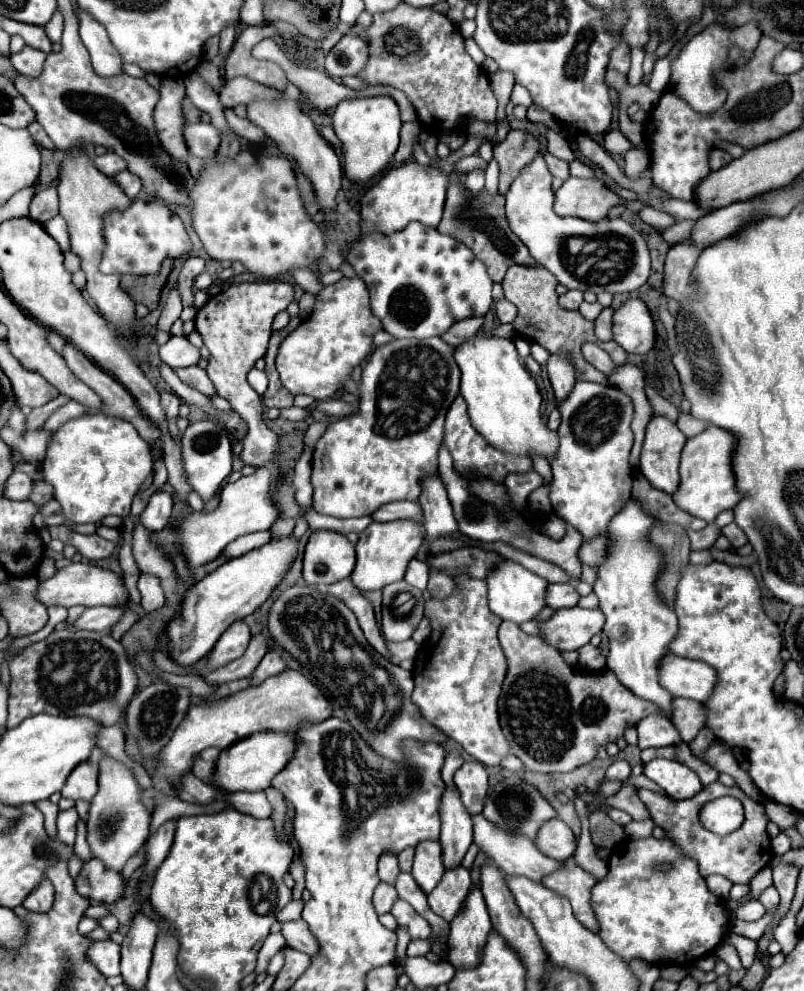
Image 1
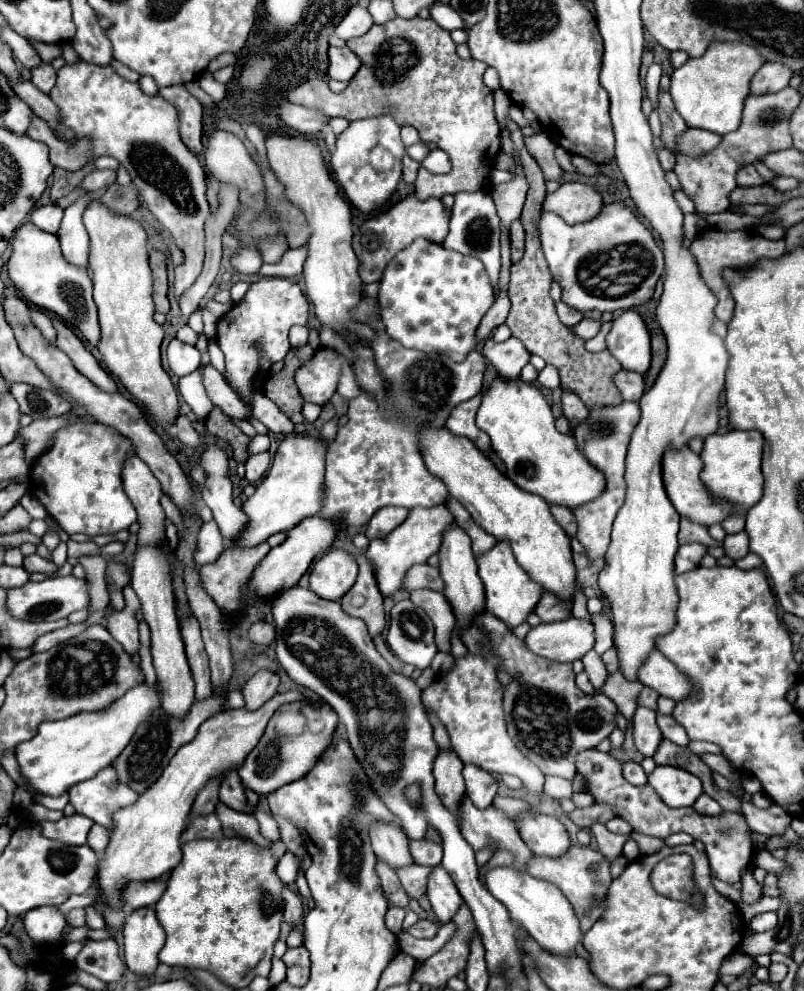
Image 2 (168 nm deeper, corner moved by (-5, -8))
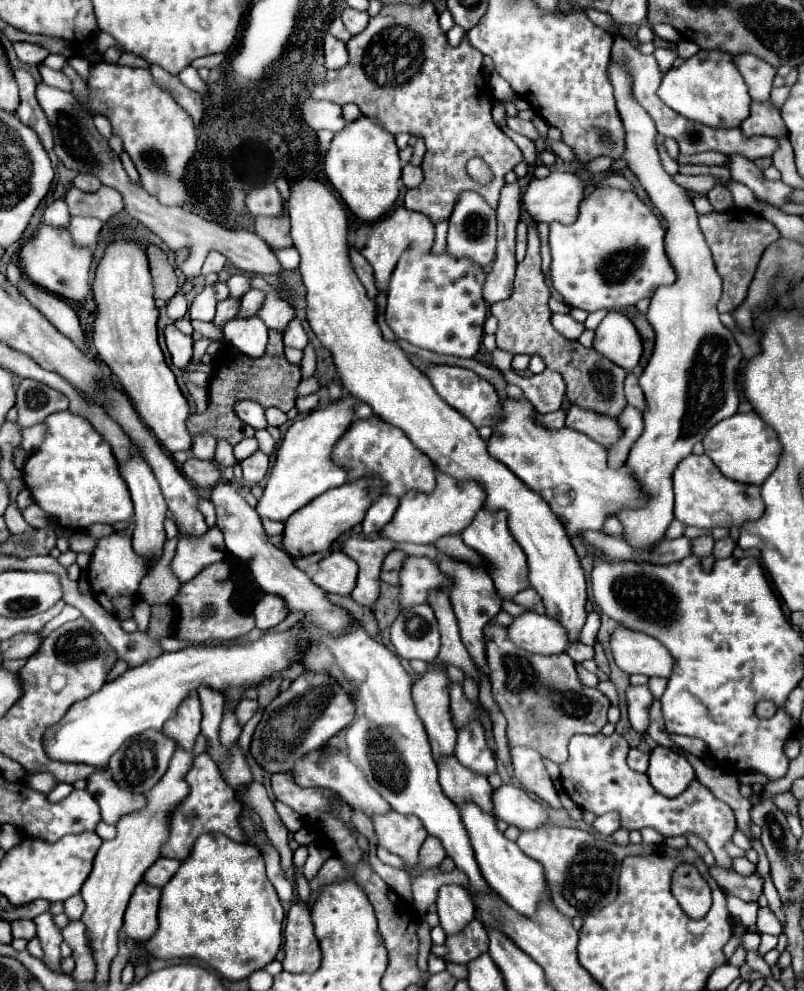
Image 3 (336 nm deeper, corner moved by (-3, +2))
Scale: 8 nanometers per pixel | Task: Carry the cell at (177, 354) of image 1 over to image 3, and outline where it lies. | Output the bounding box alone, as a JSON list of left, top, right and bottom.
[164,325,192,369]

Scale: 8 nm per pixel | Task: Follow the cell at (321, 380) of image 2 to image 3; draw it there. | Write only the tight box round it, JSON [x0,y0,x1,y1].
[296,375,318,397]

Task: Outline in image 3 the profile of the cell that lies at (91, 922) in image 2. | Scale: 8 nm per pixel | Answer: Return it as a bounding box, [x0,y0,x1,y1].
[64,895,84,919]

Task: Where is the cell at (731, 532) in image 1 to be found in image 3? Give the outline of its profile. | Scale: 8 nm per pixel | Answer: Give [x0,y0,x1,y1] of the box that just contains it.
[712,537,736,559]

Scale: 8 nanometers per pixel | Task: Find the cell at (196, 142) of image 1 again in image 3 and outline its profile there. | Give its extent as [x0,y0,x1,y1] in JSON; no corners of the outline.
[246,183,284,217]

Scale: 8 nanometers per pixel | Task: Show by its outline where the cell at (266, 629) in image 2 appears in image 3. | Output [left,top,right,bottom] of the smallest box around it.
[254,593,290,631]

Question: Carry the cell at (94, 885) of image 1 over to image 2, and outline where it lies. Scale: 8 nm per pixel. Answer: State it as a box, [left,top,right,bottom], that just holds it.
[122,881,164,911]

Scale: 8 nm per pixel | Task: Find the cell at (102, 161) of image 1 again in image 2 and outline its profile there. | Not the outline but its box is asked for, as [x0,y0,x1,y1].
[82,169,116,193]

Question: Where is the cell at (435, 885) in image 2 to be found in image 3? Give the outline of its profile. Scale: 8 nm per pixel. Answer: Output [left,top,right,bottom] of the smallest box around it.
[436,885,476,935]

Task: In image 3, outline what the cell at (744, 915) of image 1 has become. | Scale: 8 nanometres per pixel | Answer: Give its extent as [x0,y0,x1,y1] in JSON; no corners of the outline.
[758,907,782,935]

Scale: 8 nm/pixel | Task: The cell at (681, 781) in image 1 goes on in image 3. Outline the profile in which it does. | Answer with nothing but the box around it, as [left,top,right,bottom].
[646,747,696,797]

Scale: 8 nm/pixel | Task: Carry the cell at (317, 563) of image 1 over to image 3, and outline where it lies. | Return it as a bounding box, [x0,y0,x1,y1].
[312,551,356,595]

